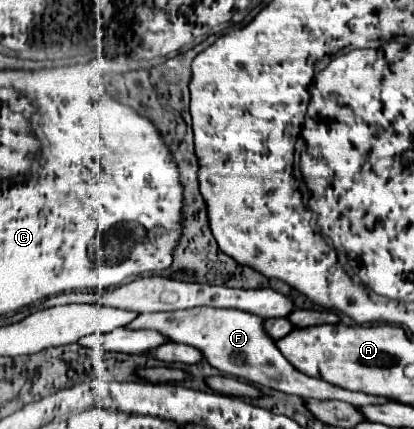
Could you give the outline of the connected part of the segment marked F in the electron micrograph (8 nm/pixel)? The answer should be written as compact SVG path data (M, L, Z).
M193 307L185 311L169 311L169 313L143 313L139 315L129 329L155 329L159 333L165 333L175 343L185 343L191 347L197 347L205 359L219 369L225 375L239 377L247 383L257 383L275 391L293 393L303 399L337 399L351 403L355 407L365 405L383 405L387 399L373 397L365 393L353 393L341 387L335 387L323 379L307 377L305 373L297 371L277 349L275 341L265 331L265 319L255 317L245 311L237 309L215 309L215 307Z

